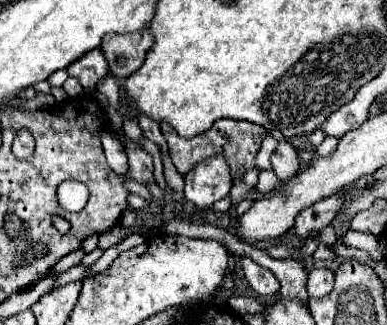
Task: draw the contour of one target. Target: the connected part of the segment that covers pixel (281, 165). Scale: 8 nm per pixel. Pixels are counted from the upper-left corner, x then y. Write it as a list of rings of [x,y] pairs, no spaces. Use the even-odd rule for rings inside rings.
[[[279,141],[277,149],[271,153],[271,169],[275,171],[279,181],[289,181],[289,177],[297,175],[299,157],[297,151],[287,141]]]

